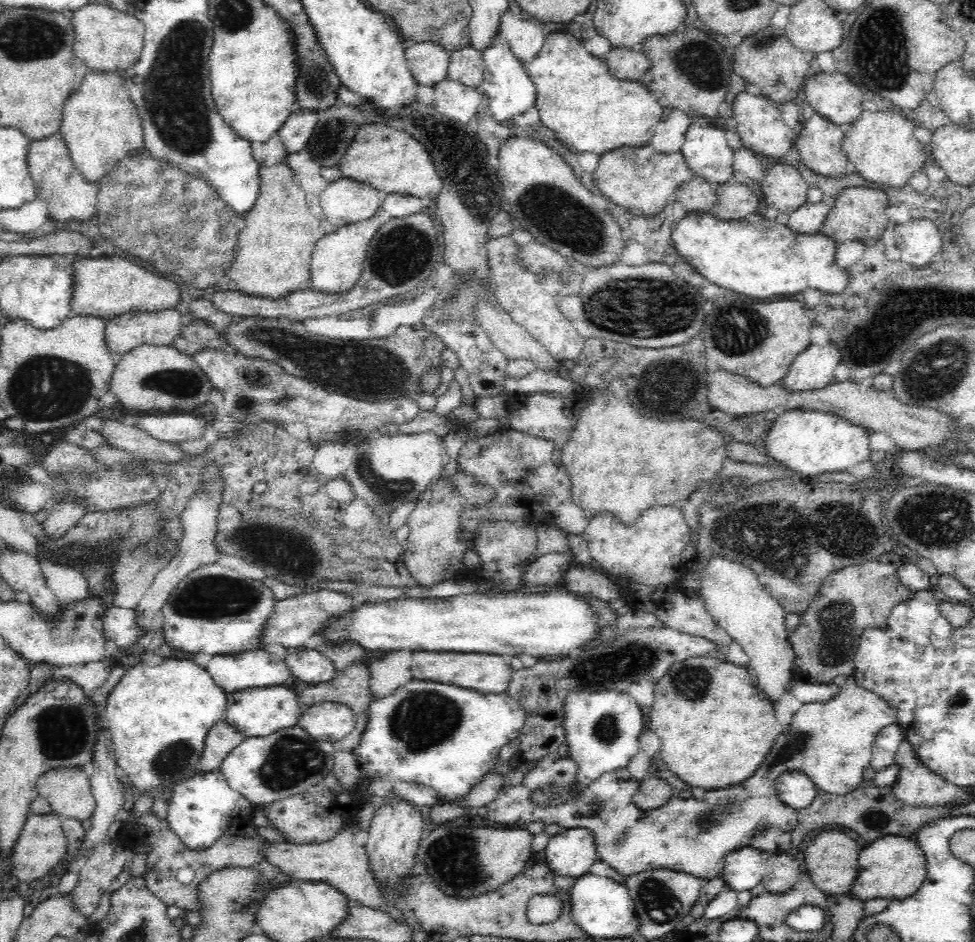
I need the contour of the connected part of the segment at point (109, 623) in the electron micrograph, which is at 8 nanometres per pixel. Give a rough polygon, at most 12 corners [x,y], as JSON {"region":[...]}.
{"region":[[107,606],[101,625],[113,649],[144,638],[132,608]]}

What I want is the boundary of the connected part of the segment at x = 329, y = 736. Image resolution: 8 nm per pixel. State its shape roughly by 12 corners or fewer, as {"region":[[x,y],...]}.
{"region":[[346,704],[308,707],[297,725],[314,740],[338,742],[356,726]]}

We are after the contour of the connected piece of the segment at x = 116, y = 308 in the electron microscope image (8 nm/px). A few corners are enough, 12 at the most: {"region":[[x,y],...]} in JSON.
{"region":[[118,256],[73,262],[72,314],[174,309],[175,282]]}

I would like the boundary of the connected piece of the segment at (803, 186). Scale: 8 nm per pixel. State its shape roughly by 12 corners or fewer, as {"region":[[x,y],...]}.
{"region":[[766,168],[760,184],[767,206],[788,215],[810,187],[798,169]]}

